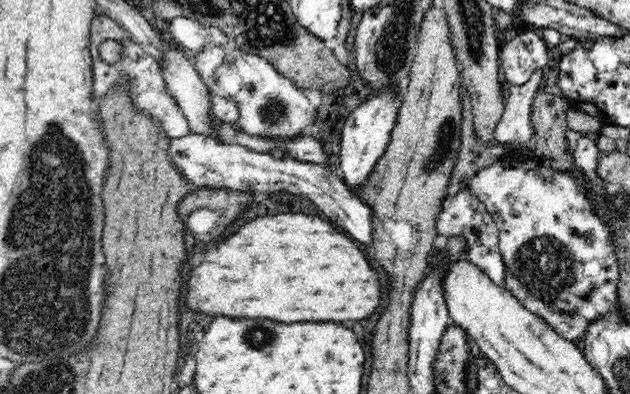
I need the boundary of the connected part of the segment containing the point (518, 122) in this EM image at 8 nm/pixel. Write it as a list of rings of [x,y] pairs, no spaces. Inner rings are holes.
[[[534,71],[526,83],[509,88],[504,113],[493,131],[495,143],[505,147],[508,143],[520,142],[522,149],[532,147],[535,129],[530,113],[537,87],[541,83],[542,71]]]

